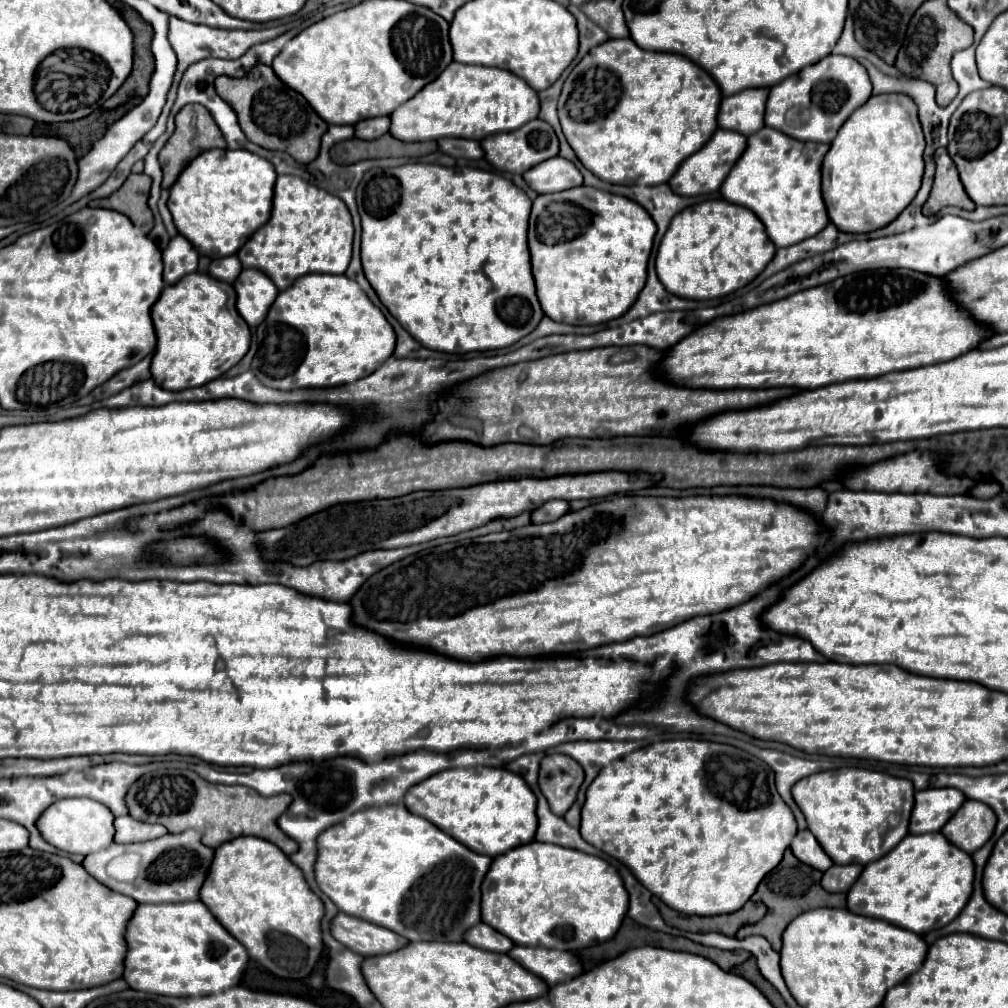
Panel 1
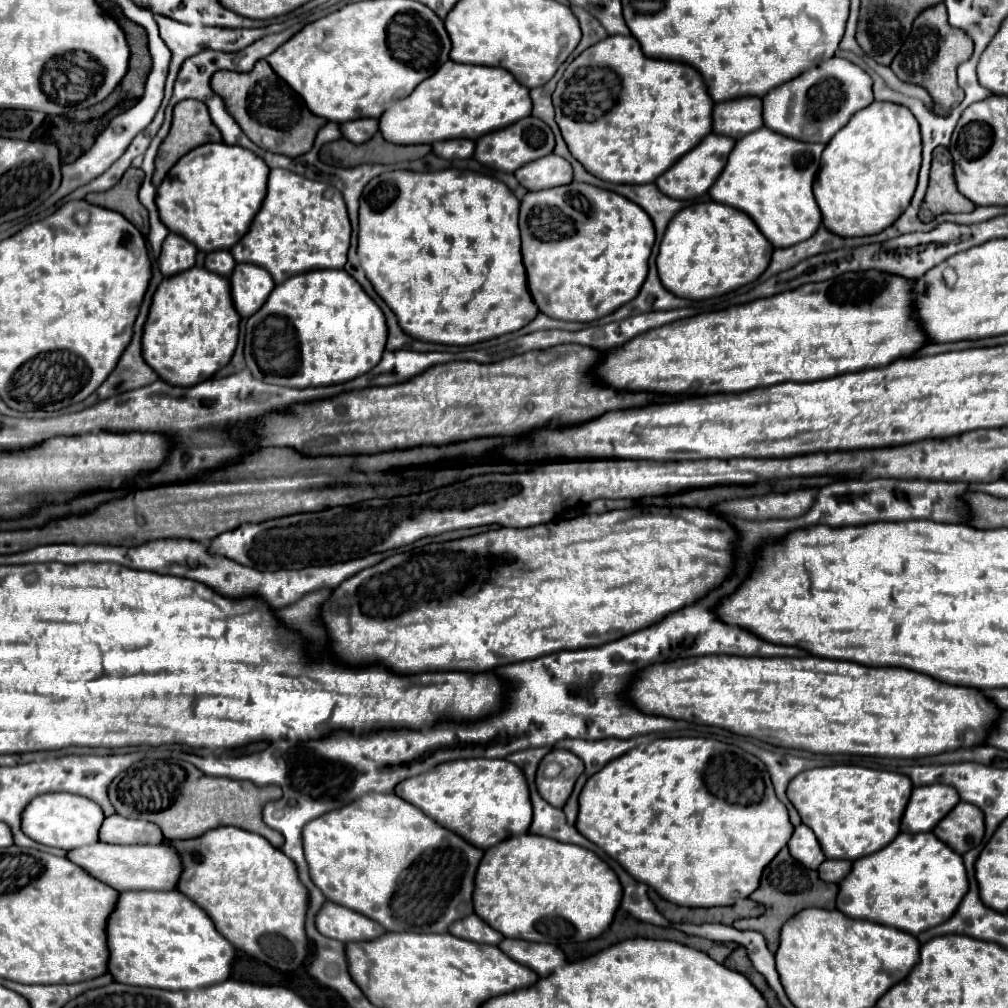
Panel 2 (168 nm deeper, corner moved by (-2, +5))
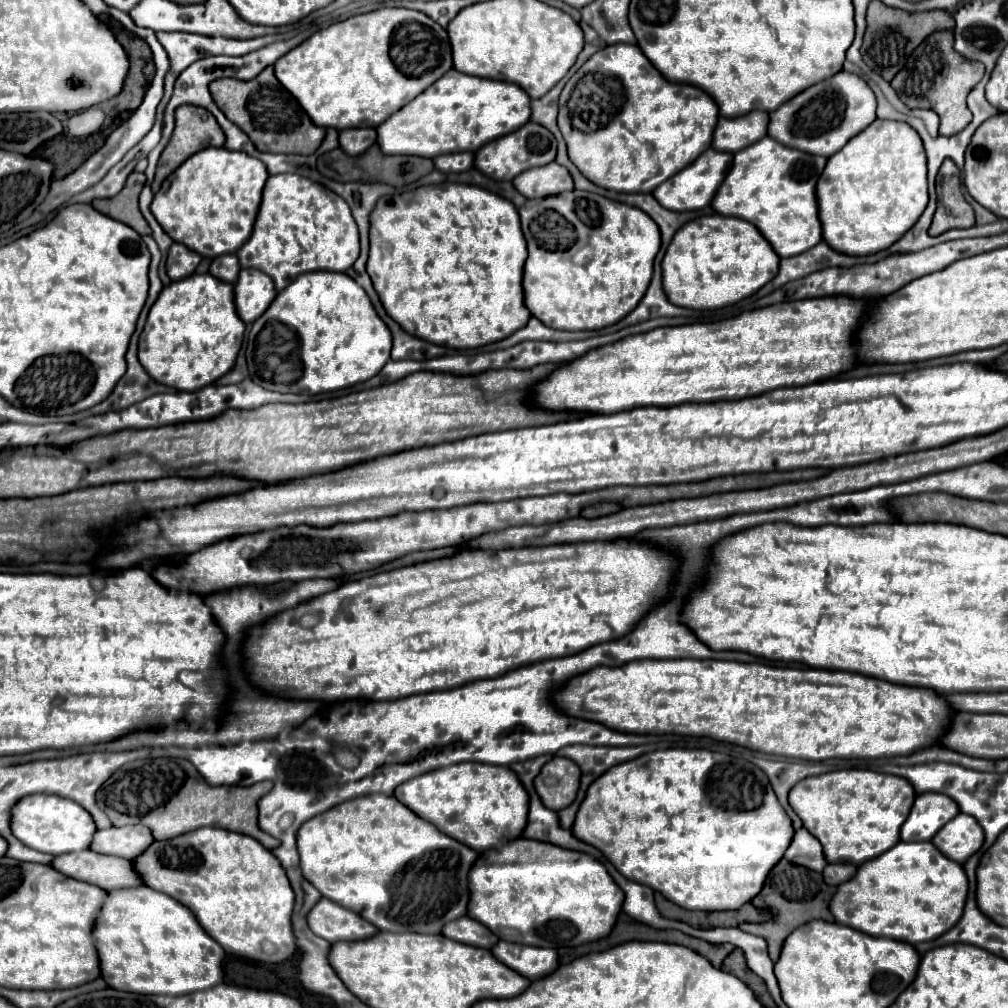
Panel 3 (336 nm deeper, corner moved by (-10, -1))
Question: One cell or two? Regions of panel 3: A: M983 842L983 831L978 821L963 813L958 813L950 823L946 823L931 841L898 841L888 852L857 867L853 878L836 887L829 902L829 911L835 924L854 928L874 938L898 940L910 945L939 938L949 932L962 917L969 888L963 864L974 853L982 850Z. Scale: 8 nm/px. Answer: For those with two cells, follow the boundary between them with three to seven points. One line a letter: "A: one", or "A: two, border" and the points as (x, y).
A: two, border (931, 841), (947, 858), (962, 865)

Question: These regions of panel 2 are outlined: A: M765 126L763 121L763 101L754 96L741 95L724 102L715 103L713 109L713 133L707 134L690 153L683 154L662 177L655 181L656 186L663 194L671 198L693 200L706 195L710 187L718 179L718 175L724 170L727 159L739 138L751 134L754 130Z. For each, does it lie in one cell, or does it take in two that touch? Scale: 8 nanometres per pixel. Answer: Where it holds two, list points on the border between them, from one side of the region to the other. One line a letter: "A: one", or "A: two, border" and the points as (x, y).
A: two, border (712, 133), (722, 133), (736, 141)

